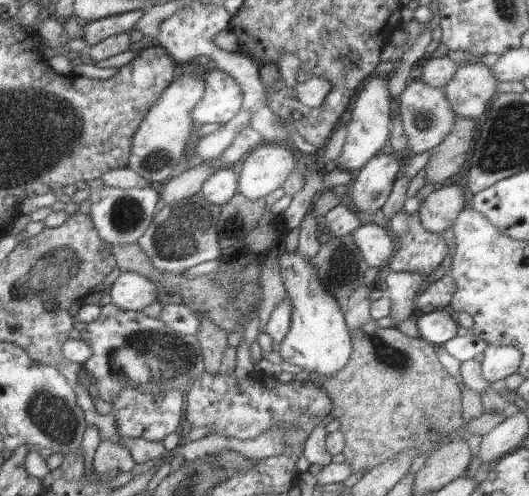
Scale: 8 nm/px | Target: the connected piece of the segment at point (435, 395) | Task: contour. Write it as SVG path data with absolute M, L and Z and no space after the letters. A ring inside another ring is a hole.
M374 320L362 323L356 331L351 331L349 335L351 338L351 355L349 356L348 363L346 363L340 371L331 376L321 376L316 372L310 372L307 380L322 386L327 391L329 399L332 400L331 413L328 413L328 415L332 415L334 419L340 423L338 430L345 439L344 449L341 453L344 457L344 463L349 465L352 474L360 471L360 469L364 469L364 471L369 470L371 467L396 456L397 453L400 453L402 450L416 450L418 454L424 453L428 451L438 439L446 437L452 431L462 427L462 423L464 422L460 413L460 389L457 381L440 365L436 353L436 345L423 341L420 337L406 337L404 333L400 333L397 328L393 328L392 326L385 328L378 327Z

